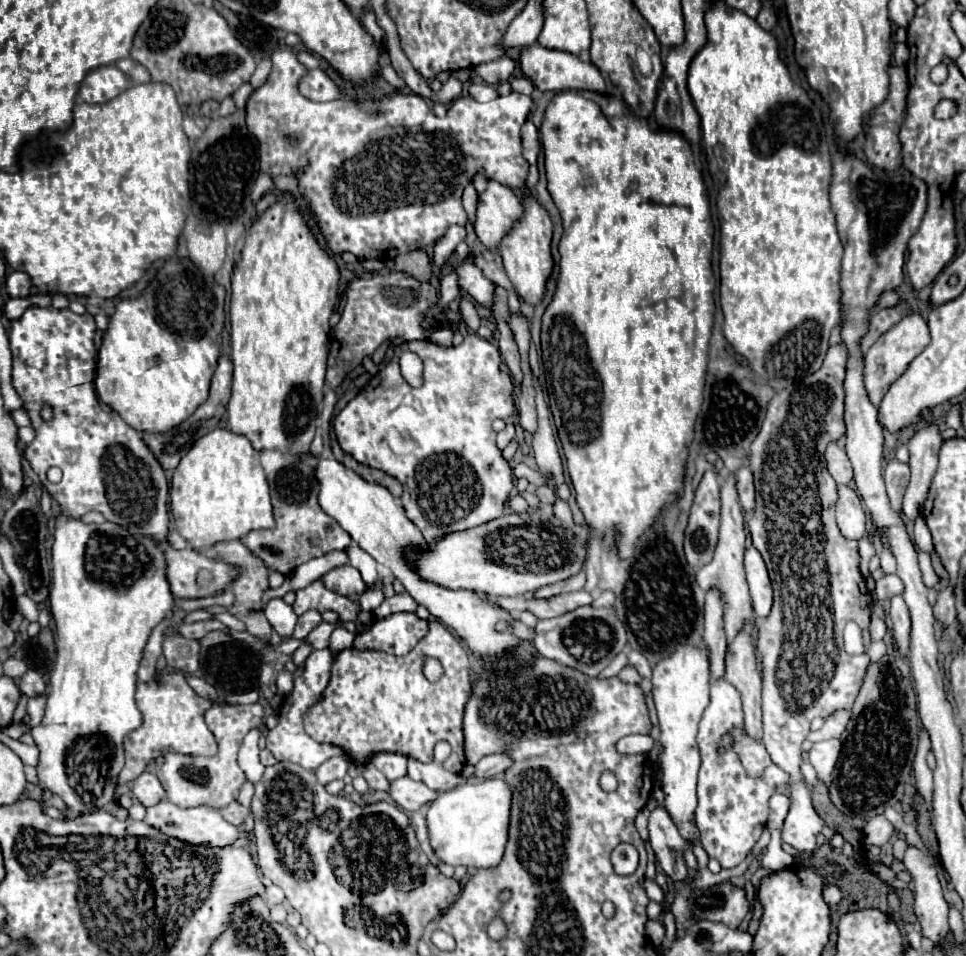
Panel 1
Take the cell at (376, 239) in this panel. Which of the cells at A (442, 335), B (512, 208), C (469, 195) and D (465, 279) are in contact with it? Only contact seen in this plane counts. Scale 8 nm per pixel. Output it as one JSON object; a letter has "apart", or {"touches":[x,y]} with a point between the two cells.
{"A":"apart","B":{"touches":[504,185]},"C":{"touches":[462,202]},"D":"apart"}

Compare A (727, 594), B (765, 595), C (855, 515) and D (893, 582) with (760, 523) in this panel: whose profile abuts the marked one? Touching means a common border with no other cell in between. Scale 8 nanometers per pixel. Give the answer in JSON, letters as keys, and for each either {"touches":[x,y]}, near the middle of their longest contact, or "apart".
{"A":{"touches":[746,529]},"B":{"touches":[768,577]},"C":{"touches":[835,518]},"D":{"touches":[869,597]}}

